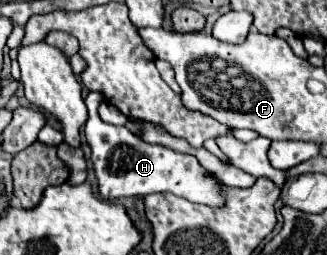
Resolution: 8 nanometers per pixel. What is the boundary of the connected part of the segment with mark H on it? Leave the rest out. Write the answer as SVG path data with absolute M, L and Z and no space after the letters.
M89 92L84 99L89 117L84 134L92 152L92 164L98 178L98 190L100 190L102 200L116 200L116 198L126 198L126 196L170 190L172 194L182 196L190 202L210 204L210 206L224 204L224 198L218 194L218 188L216 188L218 184L216 176L204 170L194 156L180 154L170 148L146 144L138 140L128 128L118 128L104 122L96 112L96 106L102 101L104 97L99 92Z

